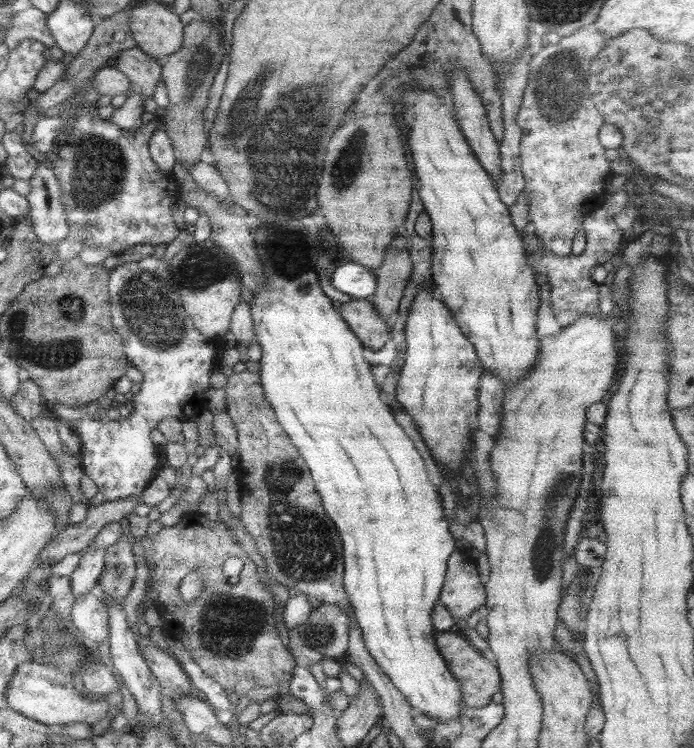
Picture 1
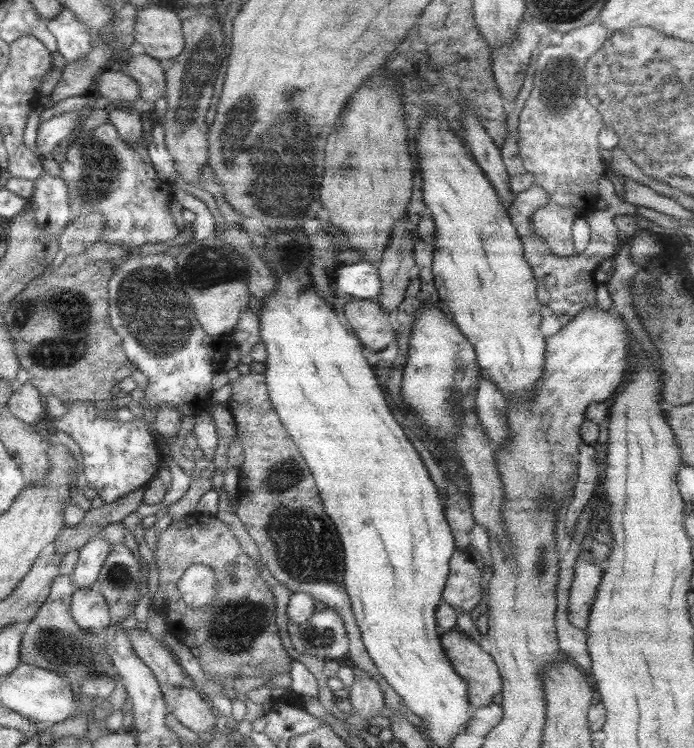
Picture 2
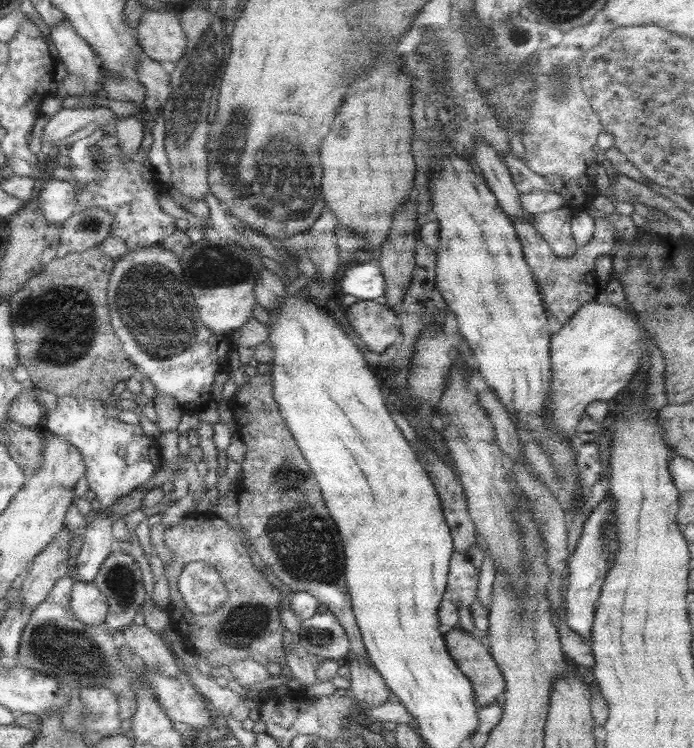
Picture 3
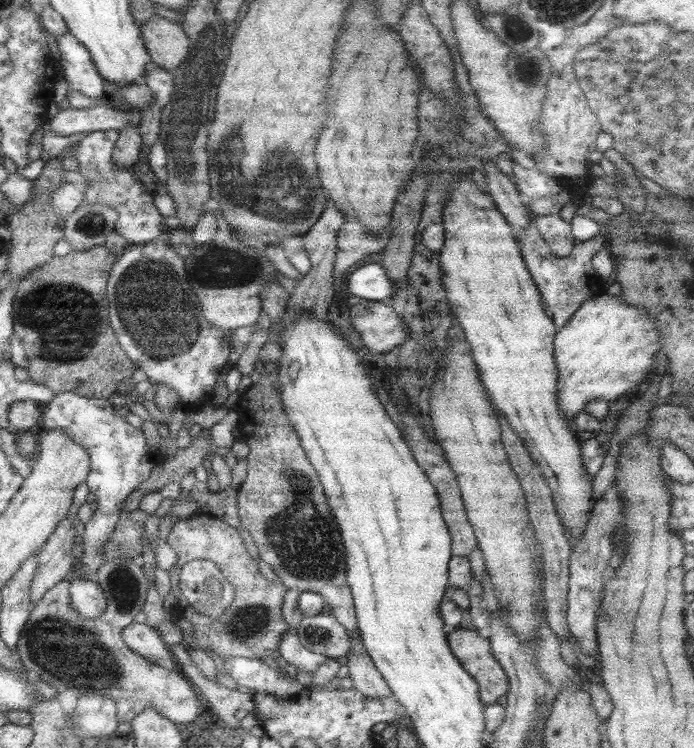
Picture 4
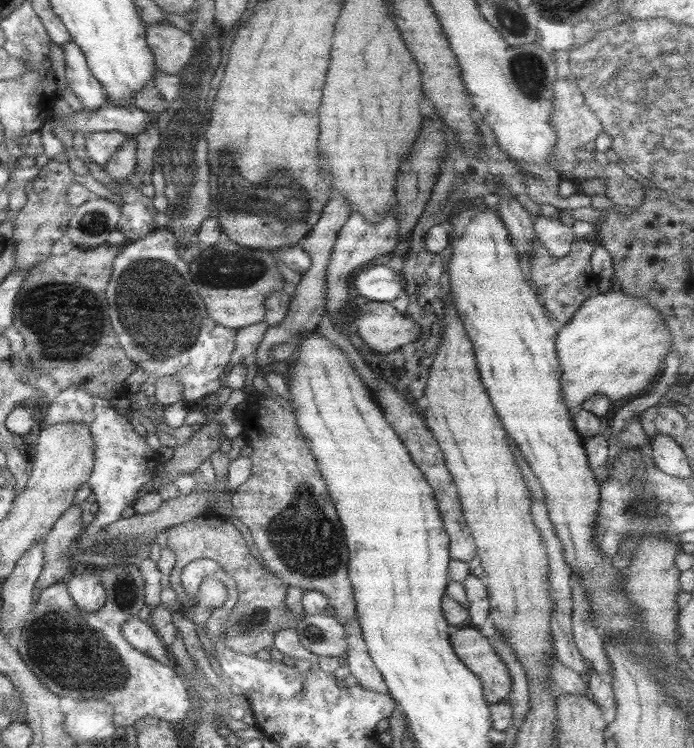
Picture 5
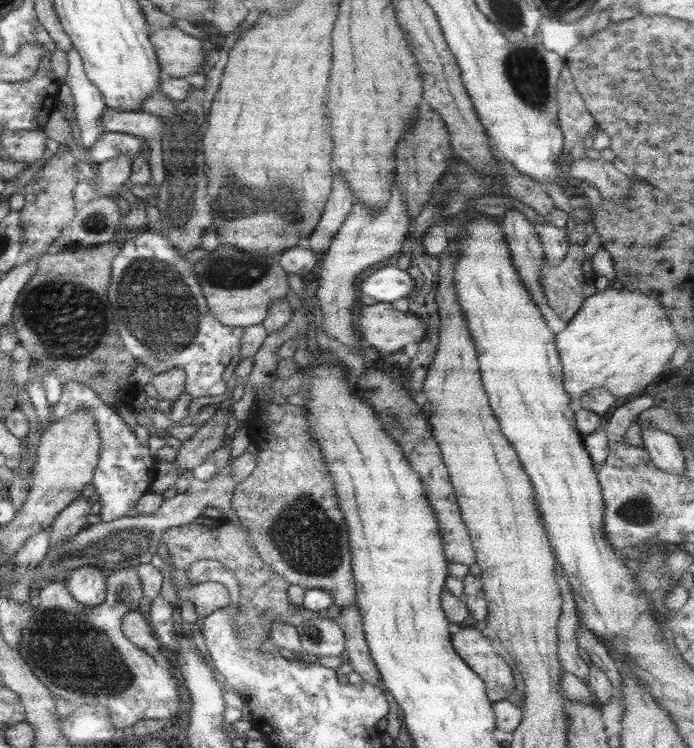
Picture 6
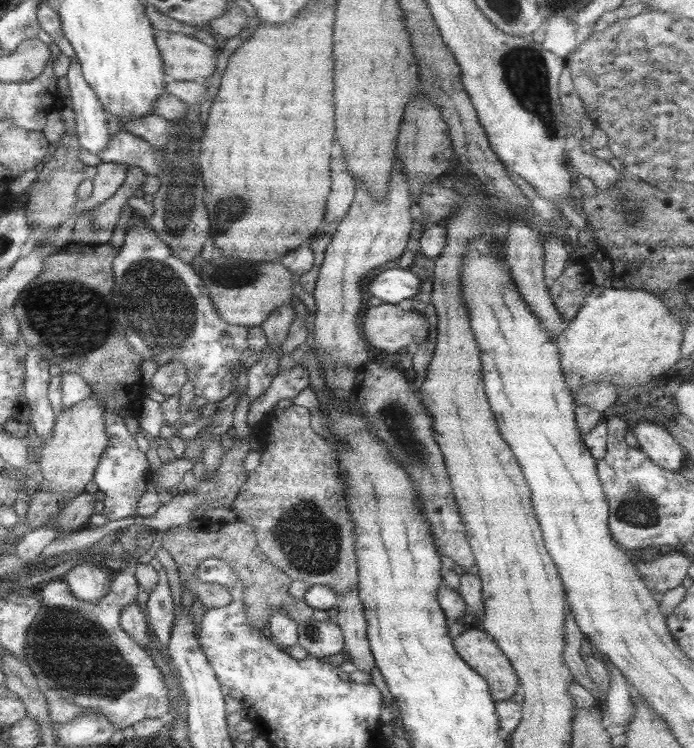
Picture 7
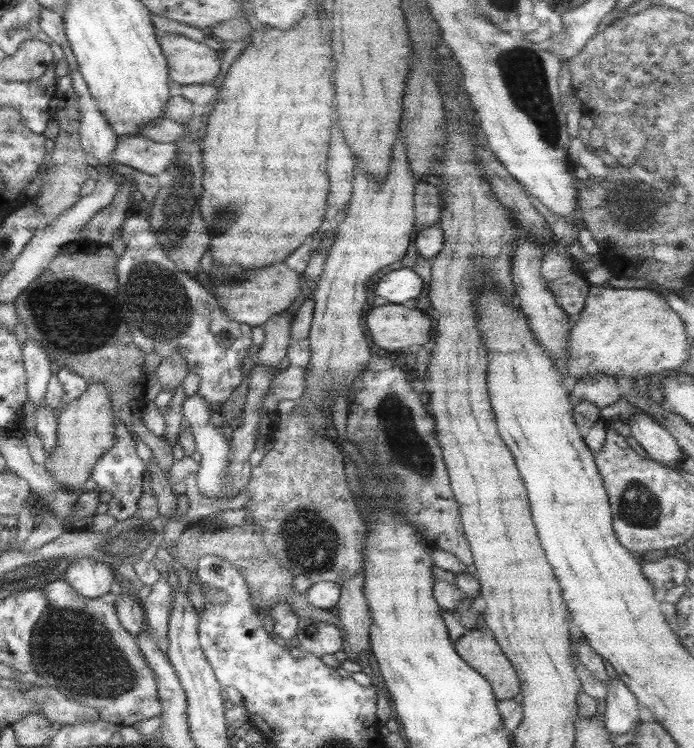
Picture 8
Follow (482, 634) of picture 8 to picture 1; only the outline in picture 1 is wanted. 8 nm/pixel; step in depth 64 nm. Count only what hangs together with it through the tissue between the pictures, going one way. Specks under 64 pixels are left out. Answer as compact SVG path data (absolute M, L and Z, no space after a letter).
M447 631L437 634L436 647L440 650L440 655L444 658L448 669L460 684L463 706L465 708L483 708L491 704L493 697L501 690L501 678L490 655L484 655L476 650L468 639Z

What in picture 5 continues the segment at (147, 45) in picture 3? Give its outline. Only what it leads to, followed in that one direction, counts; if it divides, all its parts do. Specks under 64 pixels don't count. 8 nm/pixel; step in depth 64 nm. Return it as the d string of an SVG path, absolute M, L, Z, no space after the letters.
M169 22L148 26L145 38L154 56L154 66L167 75L179 75L194 59L196 41L189 32Z

